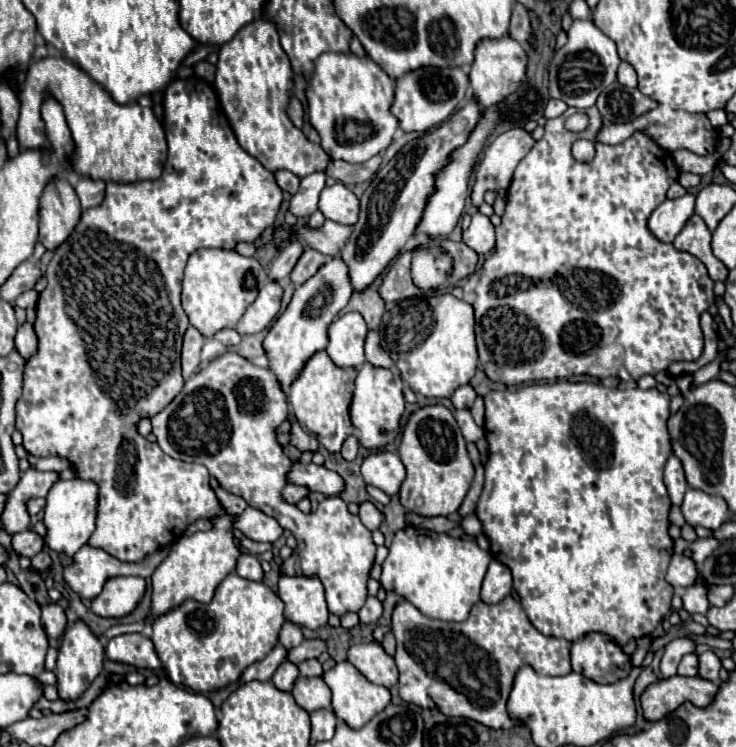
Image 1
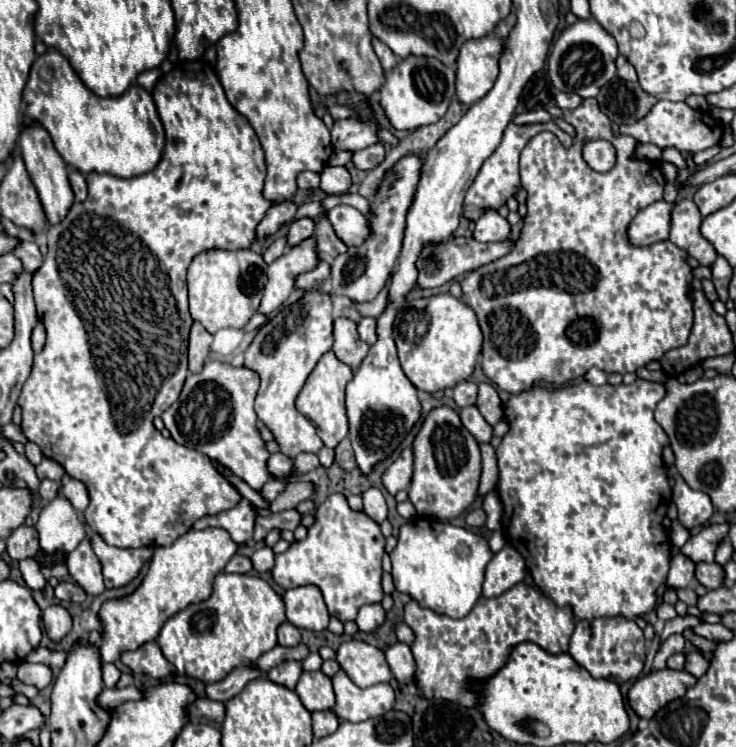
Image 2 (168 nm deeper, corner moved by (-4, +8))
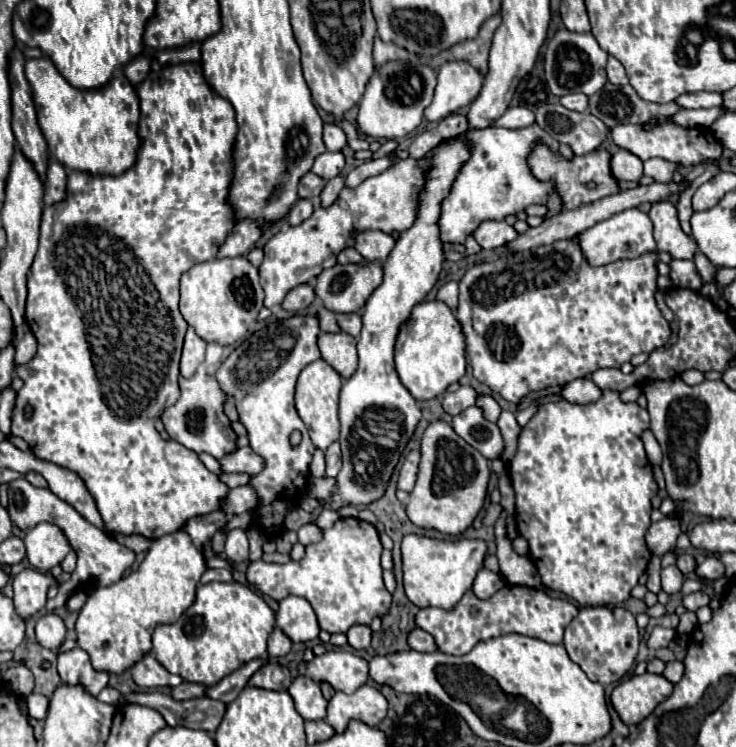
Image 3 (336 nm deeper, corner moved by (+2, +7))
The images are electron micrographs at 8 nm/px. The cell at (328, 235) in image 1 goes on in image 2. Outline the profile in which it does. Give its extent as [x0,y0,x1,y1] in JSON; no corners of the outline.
[329,205,369,245]

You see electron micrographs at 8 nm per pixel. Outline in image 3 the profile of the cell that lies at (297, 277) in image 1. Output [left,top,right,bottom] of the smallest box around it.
[283,284,315,312]

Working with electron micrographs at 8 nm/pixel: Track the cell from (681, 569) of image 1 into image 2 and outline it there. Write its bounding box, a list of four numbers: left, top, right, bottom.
[667,553,695,589]

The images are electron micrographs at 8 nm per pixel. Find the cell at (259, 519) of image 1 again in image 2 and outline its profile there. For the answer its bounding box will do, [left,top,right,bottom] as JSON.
[193,499,259,543]

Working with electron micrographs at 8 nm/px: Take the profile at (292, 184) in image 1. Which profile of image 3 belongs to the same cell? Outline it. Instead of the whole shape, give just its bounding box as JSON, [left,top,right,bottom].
[299,172,325,200]

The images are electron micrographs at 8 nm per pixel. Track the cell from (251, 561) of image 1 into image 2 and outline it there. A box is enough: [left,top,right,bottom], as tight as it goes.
[225,555,253,573]

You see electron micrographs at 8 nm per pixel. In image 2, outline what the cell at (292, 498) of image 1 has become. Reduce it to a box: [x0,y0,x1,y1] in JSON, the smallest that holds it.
[261,479,287,501]

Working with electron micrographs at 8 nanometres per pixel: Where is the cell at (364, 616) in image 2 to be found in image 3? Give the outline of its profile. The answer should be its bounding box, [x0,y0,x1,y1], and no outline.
[347,626,371,650]

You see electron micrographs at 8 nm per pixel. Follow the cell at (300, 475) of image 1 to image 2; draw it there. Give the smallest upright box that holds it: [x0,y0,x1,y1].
[267,453,295,479]

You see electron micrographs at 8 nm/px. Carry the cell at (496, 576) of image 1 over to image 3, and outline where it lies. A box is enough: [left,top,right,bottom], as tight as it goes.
[473,568,505,600]

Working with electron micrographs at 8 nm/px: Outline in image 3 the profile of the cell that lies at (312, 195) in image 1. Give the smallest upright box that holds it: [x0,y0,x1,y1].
[215,220,263,258]

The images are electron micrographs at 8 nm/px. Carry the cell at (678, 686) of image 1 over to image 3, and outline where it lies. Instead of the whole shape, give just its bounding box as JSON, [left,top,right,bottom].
[611,674,673,724]

